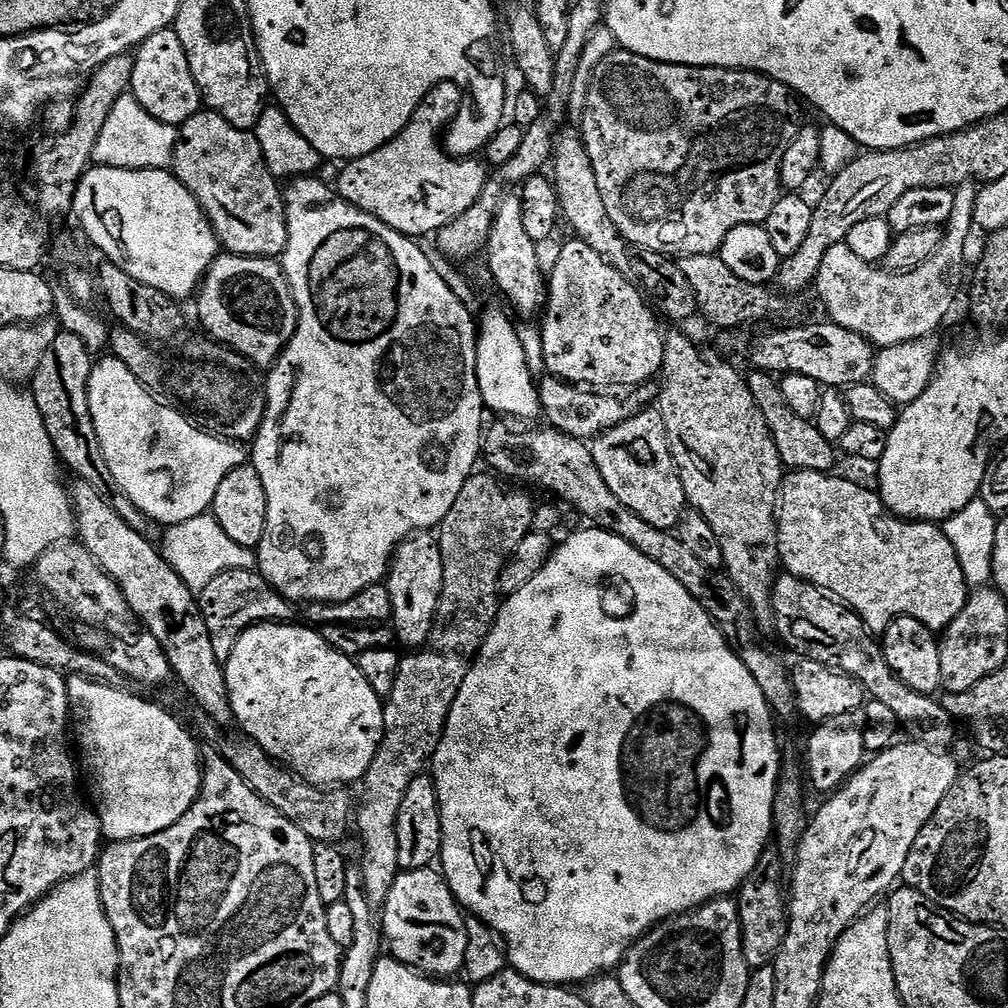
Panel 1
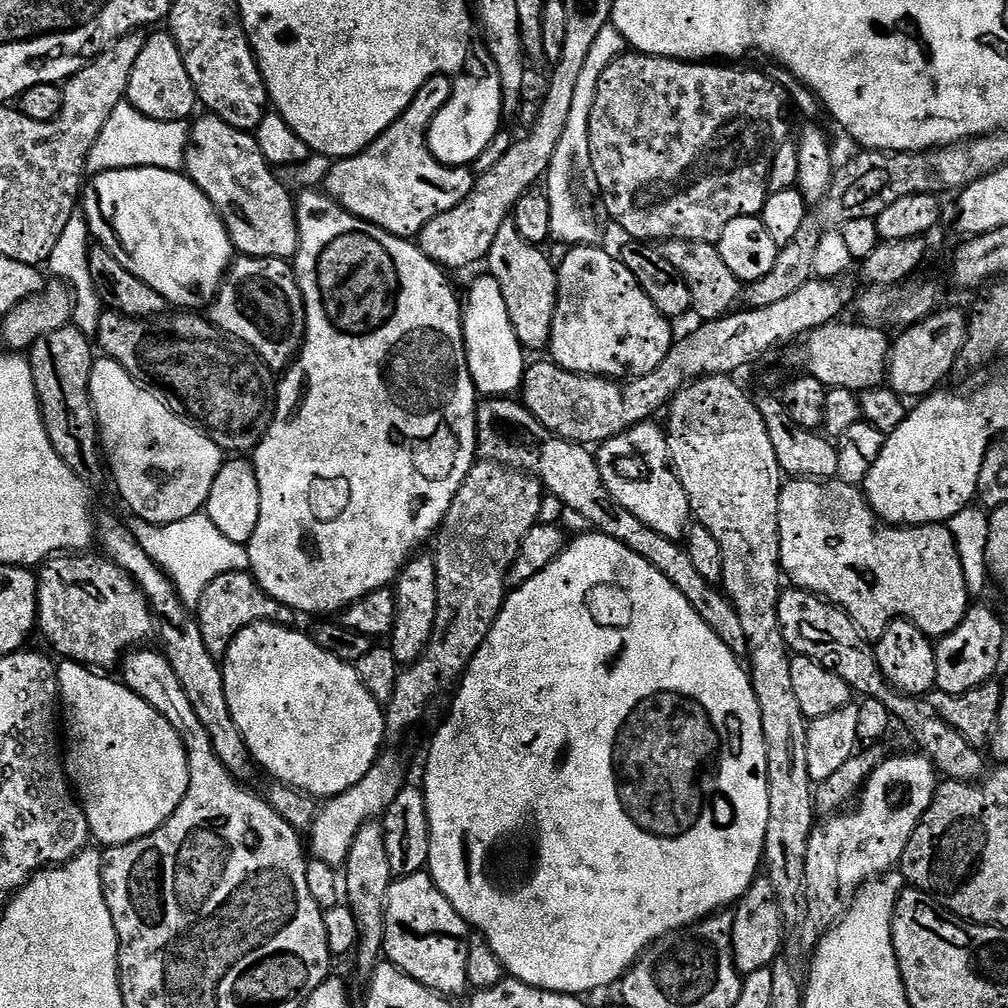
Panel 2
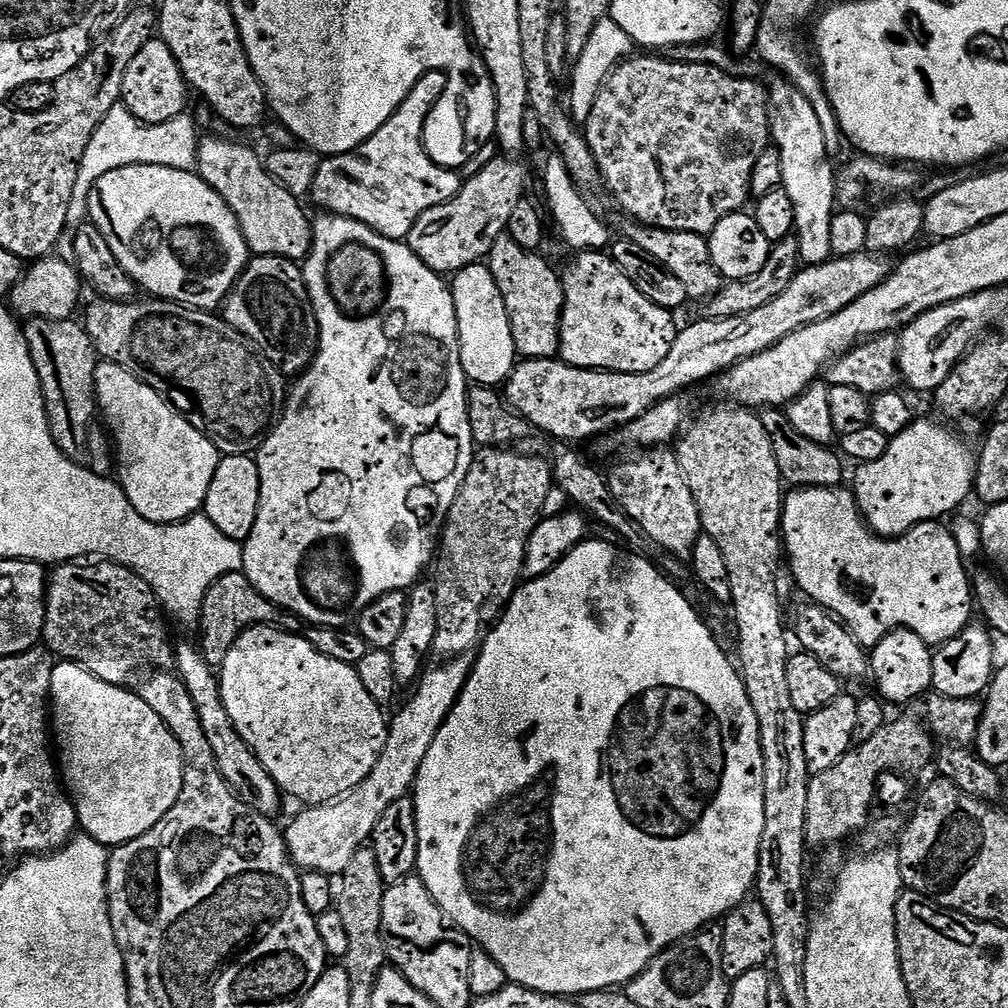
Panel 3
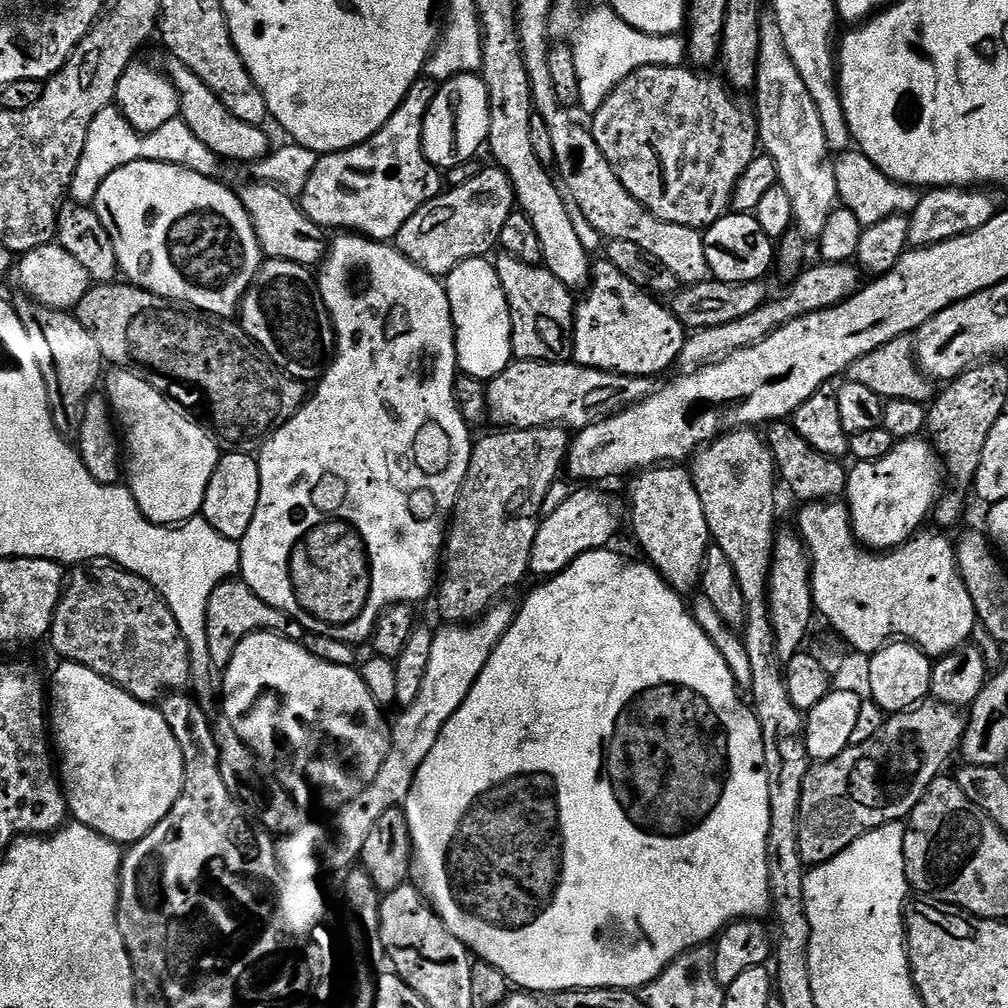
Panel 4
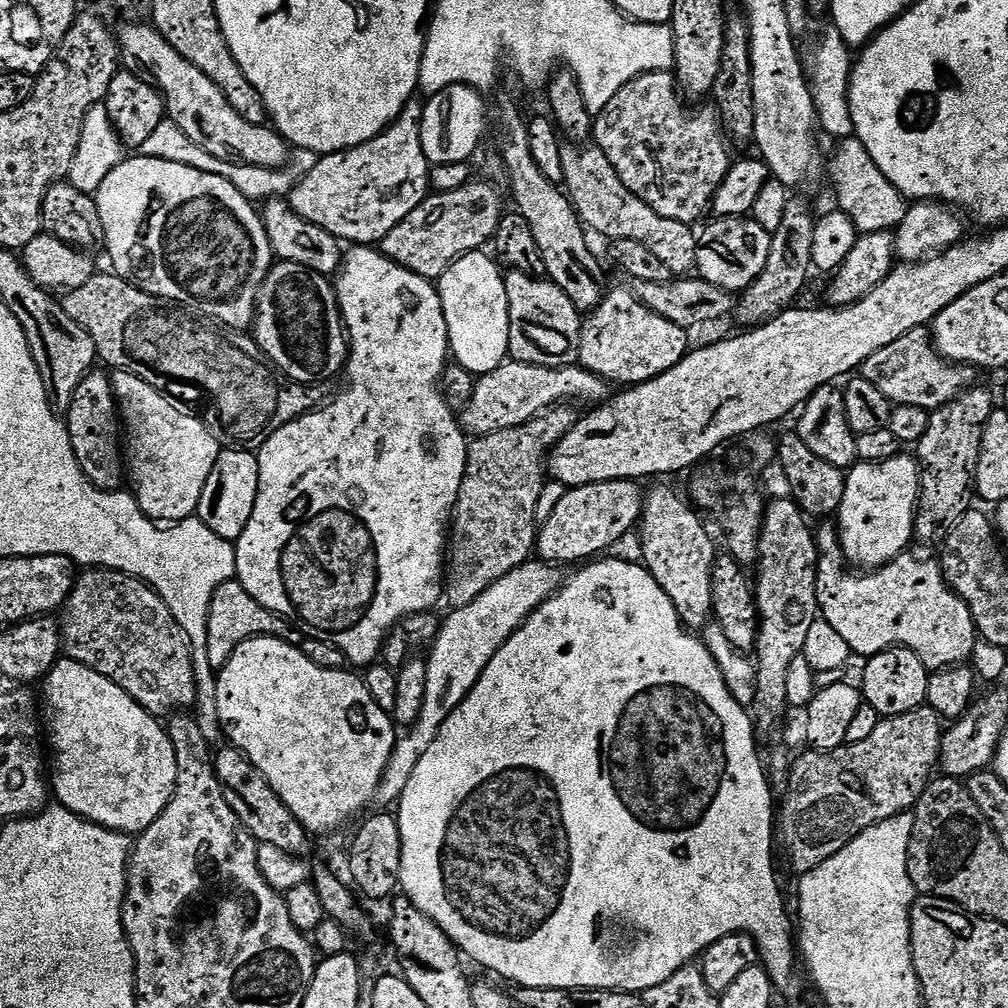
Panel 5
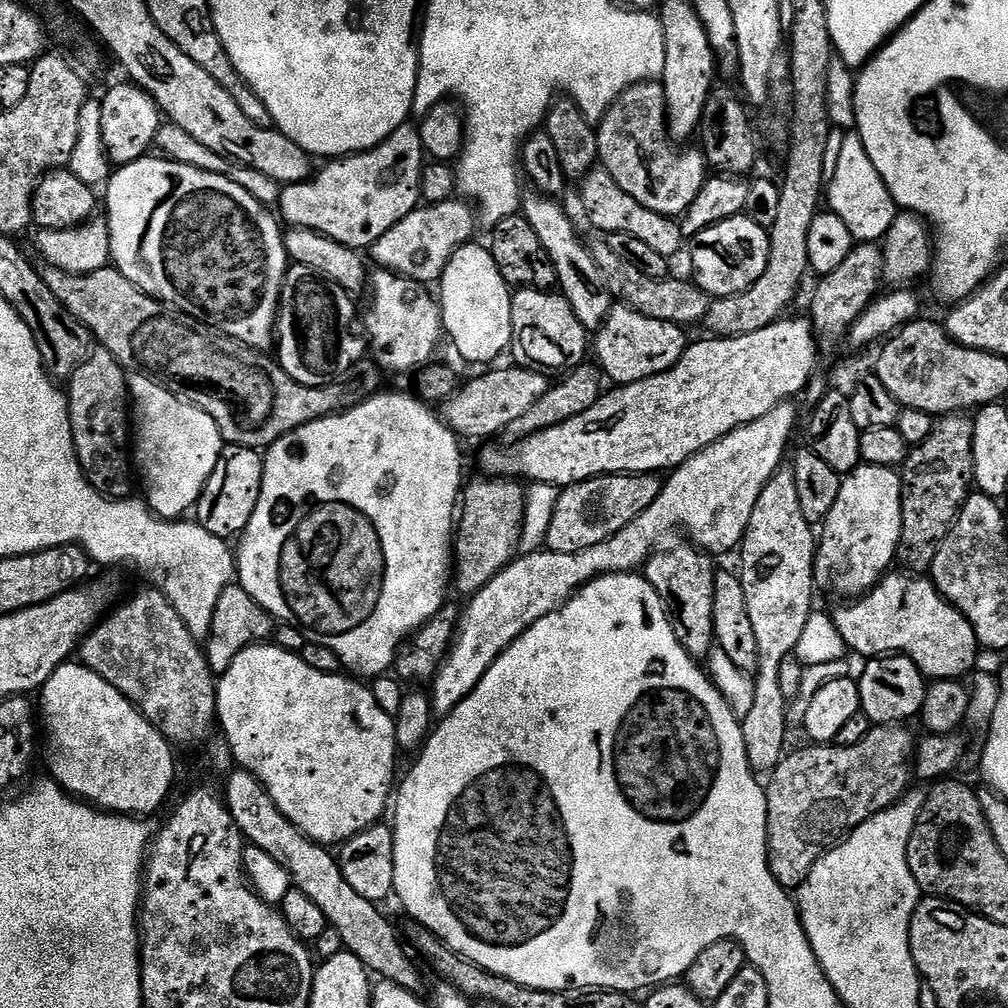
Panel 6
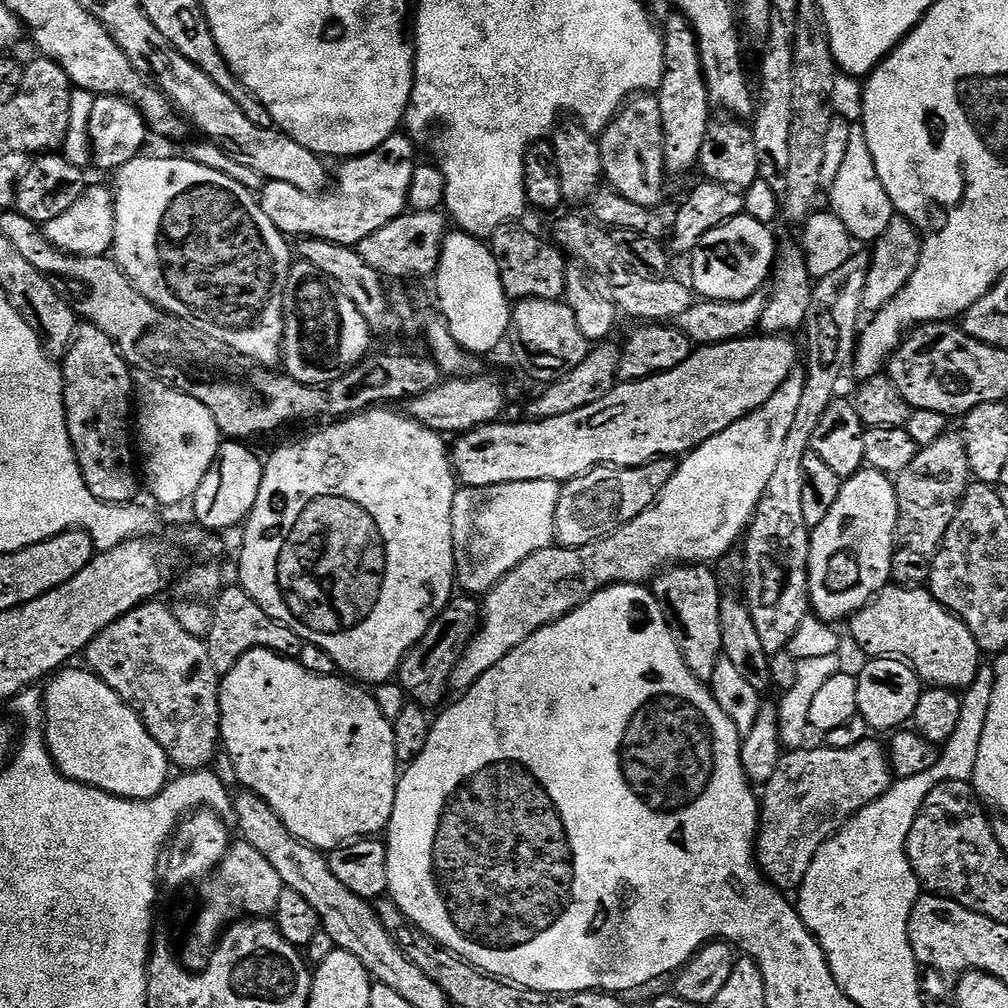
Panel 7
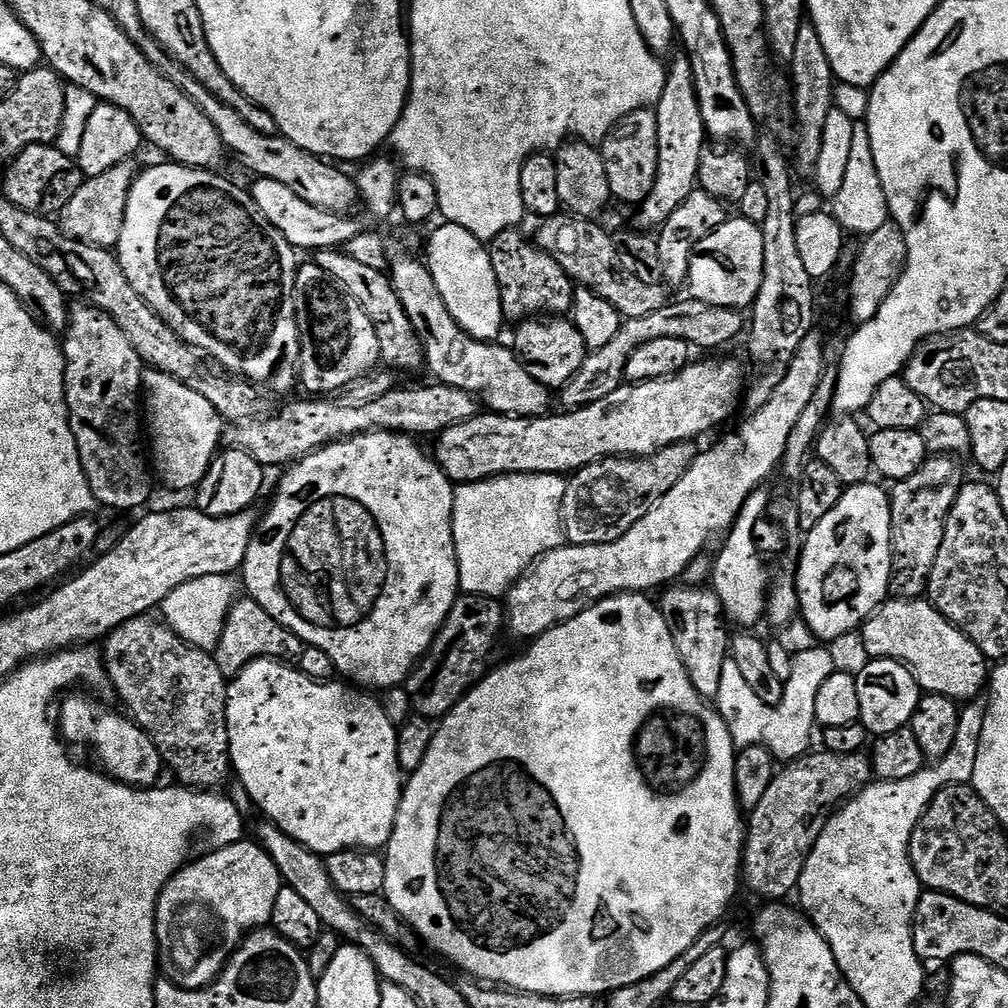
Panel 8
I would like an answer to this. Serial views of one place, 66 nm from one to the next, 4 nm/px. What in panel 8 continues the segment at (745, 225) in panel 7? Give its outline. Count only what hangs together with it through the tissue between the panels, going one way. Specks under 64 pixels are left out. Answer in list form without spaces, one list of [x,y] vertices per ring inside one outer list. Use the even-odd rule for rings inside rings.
[[[730,218],[715,230],[690,254],[690,270],[686,285],[691,299],[710,302],[710,306],[726,306],[737,310],[751,309],[762,286],[762,234],[760,226],[743,218]]]

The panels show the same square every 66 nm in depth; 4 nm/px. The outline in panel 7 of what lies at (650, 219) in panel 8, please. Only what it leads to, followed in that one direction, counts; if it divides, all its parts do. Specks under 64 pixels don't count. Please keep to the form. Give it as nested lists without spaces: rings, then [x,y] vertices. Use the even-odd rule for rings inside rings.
[[[672,14],[662,24],[664,37],[664,77],[658,89],[658,99],[662,110],[662,146],[664,166],[673,177],[680,176],[697,167],[700,163],[702,142],[706,142],[706,130],[714,112],[708,100],[704,81],[704,71],[700,61],[700,51],[696,45],[694,30],[685,16]]]

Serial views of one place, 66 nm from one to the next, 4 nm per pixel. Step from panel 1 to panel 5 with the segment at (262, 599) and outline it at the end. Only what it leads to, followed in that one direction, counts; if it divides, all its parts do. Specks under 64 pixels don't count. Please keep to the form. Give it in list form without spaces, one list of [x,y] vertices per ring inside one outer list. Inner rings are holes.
[[[233,578],[222,582],[222,586],[214,590],[214,598],[210,598],[210,614],[206,622],[206,654],[210,658],[210,666],[217,670],[224,668],[226,662],[230,662],[234,650],[238,650],[242,642],[252,640],[256,636],[273,636],[297,646],[303,644],[306,639],[295,624],[255,600],[239,580]]]

